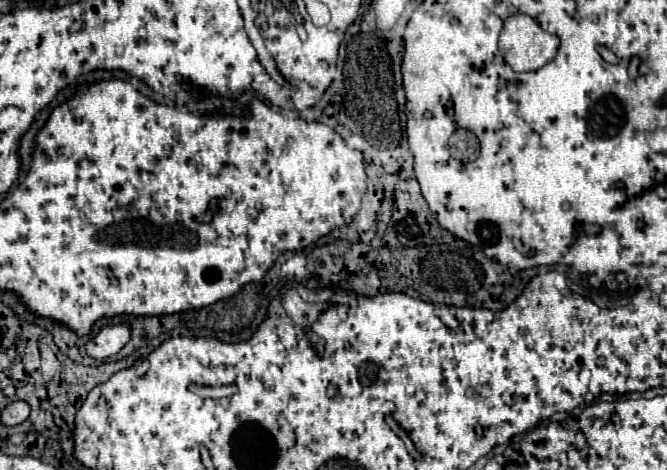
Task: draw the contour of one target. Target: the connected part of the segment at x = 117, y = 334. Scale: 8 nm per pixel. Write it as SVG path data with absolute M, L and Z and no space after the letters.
M104 326L94 340L86 344L88 356L96 360L106 360L120 352L120 348L130 340L128 326Z

